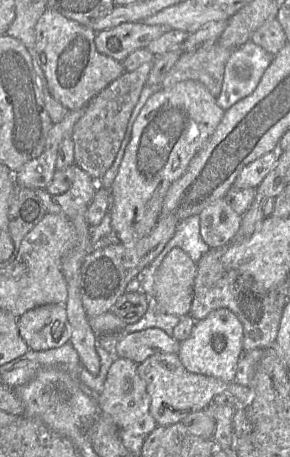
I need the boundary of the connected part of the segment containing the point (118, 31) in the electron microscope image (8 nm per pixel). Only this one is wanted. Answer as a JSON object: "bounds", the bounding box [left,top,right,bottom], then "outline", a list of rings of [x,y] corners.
{"bounds":[94,22,172,62],"outline":[[[124,22],[96,33],[94,44],[98,52],[123,62],[139,48],[146,48],[154,39],[172,30],[166,25],[147,25],[143,22]]]}

